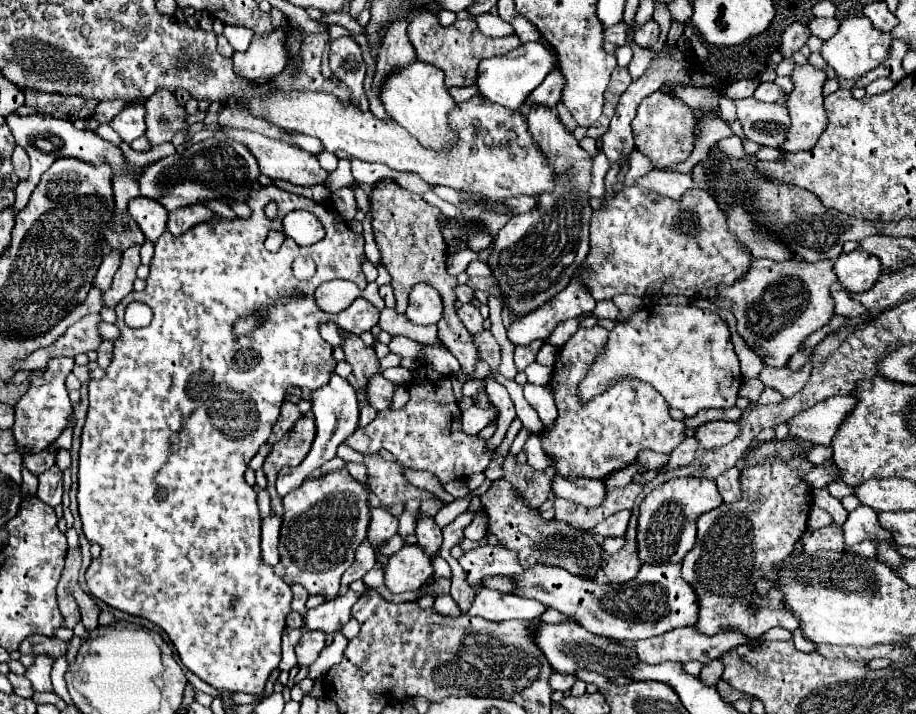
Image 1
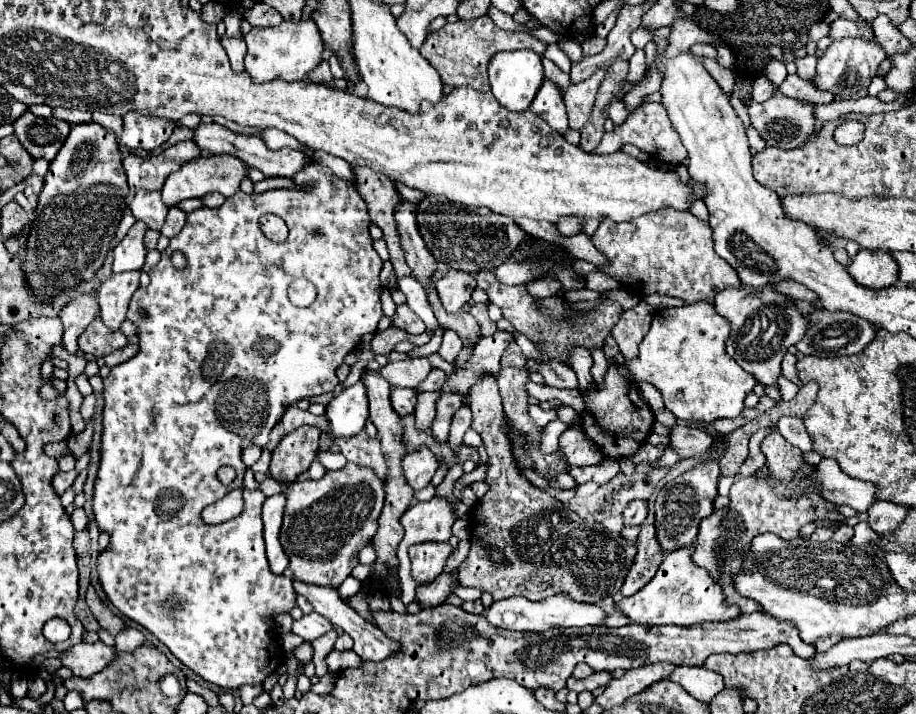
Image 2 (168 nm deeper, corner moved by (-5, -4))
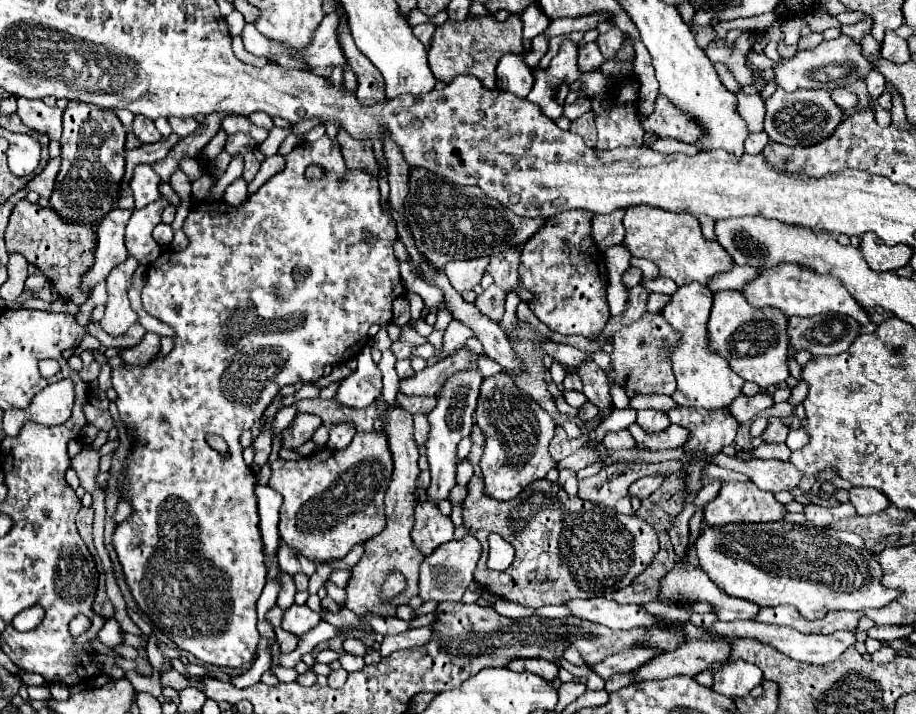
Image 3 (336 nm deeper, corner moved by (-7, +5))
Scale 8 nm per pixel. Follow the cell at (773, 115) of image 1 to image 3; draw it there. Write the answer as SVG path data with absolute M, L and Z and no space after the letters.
M778 87L776 93L770 99L766 99L764 131L774 143L788 147L810 147L828 139L828 135L832 135L840 125L842 115L842 109L830 97L830 89L798 89L788 93Z

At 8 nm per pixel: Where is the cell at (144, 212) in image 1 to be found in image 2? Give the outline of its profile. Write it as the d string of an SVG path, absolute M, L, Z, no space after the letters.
M138 192L128 206L134 218L142 220L152 230L160 230L168 214L168 206L162 204L160 192Z

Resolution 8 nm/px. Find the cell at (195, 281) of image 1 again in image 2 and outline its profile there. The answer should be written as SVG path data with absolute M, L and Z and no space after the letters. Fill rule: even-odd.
M310 162L306 166L306 172L298 172L298 176L294 176L294 182L296 182L296 186L300 186L300 190L268 190L262 194L236 192L220 208L200 208L200 210L194 210L188 214L186 226L182 228L182 232L178 236L170 238L170 244L162 252L160 262L152 268L150 286L140 288L130 300L130 308L128 308L126 318L132 324L136 324L136 328L138 328L140 352L134 358L130 358L128 362L114 366L110 370L110 374L104 378L104 398L106 398L106 406L102 412L104 430L102 430L102 448L100 448L100 470L98 470L96 480L94 480L94 498L92 498L92 512L96 516L96 524L98 524L100 532L110 534L110 546L108 546L108 550L104 550L98 556L98 562L96 562L100 586L106 592L108 600L124 616L128 616L130 620L148 628L160 642L164 642L170 648L170 652L182 664L186 664L192 672L202 676L206 682L212 682L216 686L228 688L228 690L238 690L244 684L260 686L260 684L264 684L264 680L272 672L276 672L284 664L284 660L282 660L284 650L282 650L276 634L272 634L272 622L276 620L278 614L292 612L296 608L296 592L292 588L292 578L288 578L284 574L272 574L268 568L268 560L266 560L266 552L264 552L264 538L262 538L262 504L264 504L266 496L260 490L246 490L244 488L246 464L242 462L242 450L246 446L264 448L270 440L272 428L282 420L282 414L294 402L298 402L302 398L334 392L334 388L340 384L336 378L336 368L342 364L344 356L348 352L356 350L358 336L368 334L368 332L376 332L378 322L382 318L380 296L378 296L378 290L380 290L378 276L382 270L382 260L376 254L376 250L372 248L372 238L368 232L370 216L366 210L366 202L360 198L354 184L336 178L330 172L330 168L324 168L316 162ZM266 212L278 214L288 224L290 234L284 242L272 242L260 230L258 218ZM174 250L182 250L188 256L188 264L184 270L176 270L172 266L170 254ZM294 278L308 278L316 286L318 296L316 296L312 306L296 308L288 300L286 290ZM140 308L146 308L146 316L140 314ZM138 410L140 410L140 416L138 416ZM140 464L142 464L142 468L140 468ZM222 466L232 466L236 470L236 478L228 486L222 484L216 476ZM234 488L244 490L244 512L240 516L232 518L230 522L208 526L200 518L200 512L208 504L214 504L220 498L224 498Z

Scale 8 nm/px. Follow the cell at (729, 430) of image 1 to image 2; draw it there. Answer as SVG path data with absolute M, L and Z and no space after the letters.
M674 426L674 430L670 432L670 444L682 458L692 458L696 454L708 452L714 444L714 436L706 428Z

